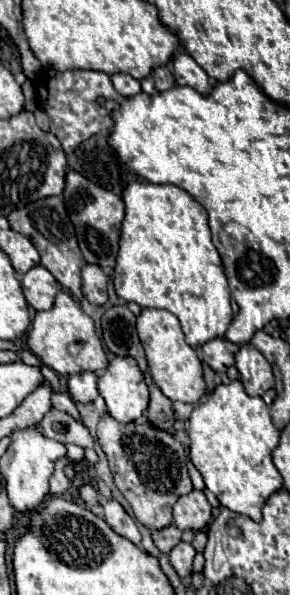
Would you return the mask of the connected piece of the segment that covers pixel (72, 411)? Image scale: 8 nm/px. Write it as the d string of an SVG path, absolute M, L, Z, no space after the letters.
M56 392L56 394L52 396L52 406L54 406L54 408L58 408L58 410L62 410L62 412L66 412L66 414L70 414L72 418L76 418L76 416L78 416L76 404L70 400L68 392Z

